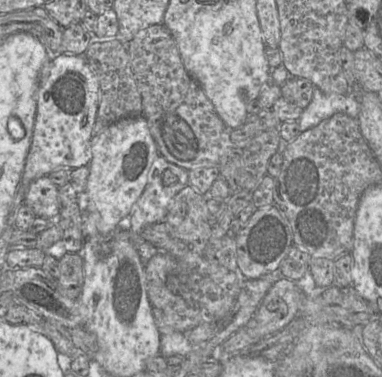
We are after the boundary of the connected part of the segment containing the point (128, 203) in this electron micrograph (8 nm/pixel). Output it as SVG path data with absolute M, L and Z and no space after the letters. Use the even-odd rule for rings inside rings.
M143 115L127 117L110 124L91 140L91 161L83 197L86 213L95 216L99 234L110 235L124 226L131 209L147 184L148 172L159 155Z

